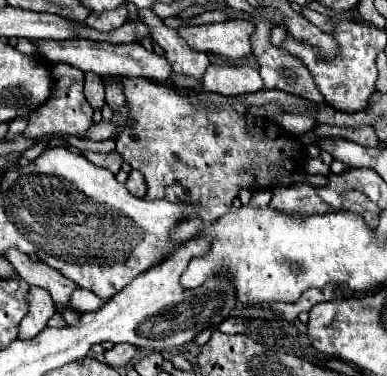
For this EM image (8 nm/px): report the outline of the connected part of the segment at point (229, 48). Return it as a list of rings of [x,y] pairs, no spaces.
[[[229,20],[221,24],[181,26],[179,36],[197,52],[211,52],[229,60],[251,54],[253,24],[249,20]]]

